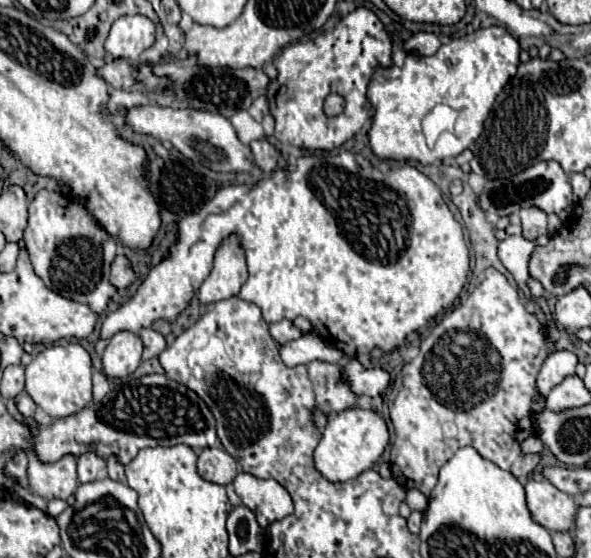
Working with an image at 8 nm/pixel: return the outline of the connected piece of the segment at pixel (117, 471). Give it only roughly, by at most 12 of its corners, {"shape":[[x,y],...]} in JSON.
{"shape":[[117,455],[107,457],[107,473],[115,481],[125,481]]}

